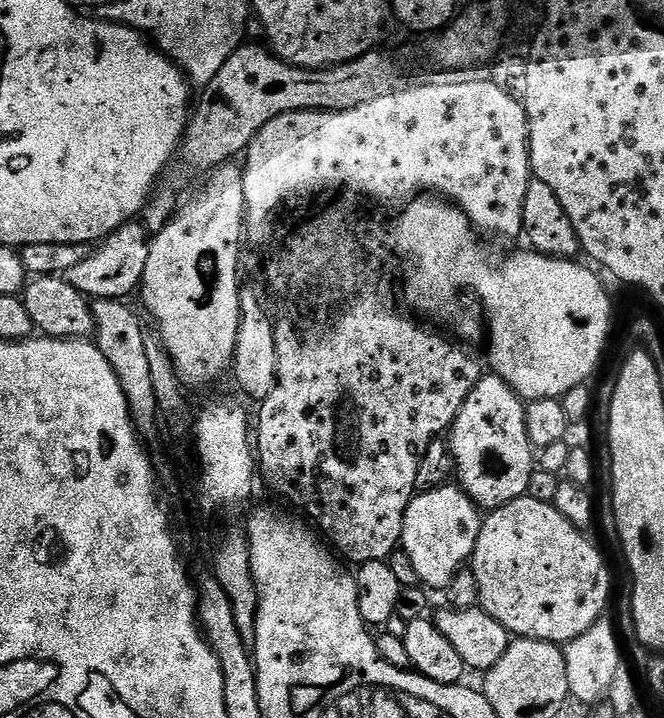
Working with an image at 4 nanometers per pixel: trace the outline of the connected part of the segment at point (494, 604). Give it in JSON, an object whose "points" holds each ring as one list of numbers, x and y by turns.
{"points":[[520,496,506,506,491,509,483,517,470,561,474,578,478,578,479,607,521,640,541,640,565,646,585,634,605,615,604,607,612,592,612,576,603,554,584,536,587,535,556,509,555,503]]}

